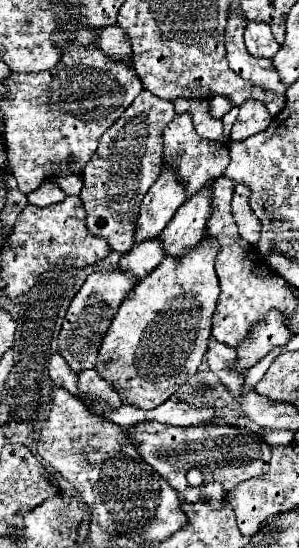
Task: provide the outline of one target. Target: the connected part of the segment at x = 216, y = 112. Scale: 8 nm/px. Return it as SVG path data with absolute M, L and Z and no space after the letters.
M214 96L210 98L210 114L214 118L222 118L226 112L230 112L230 102L224 98L224 96Z

